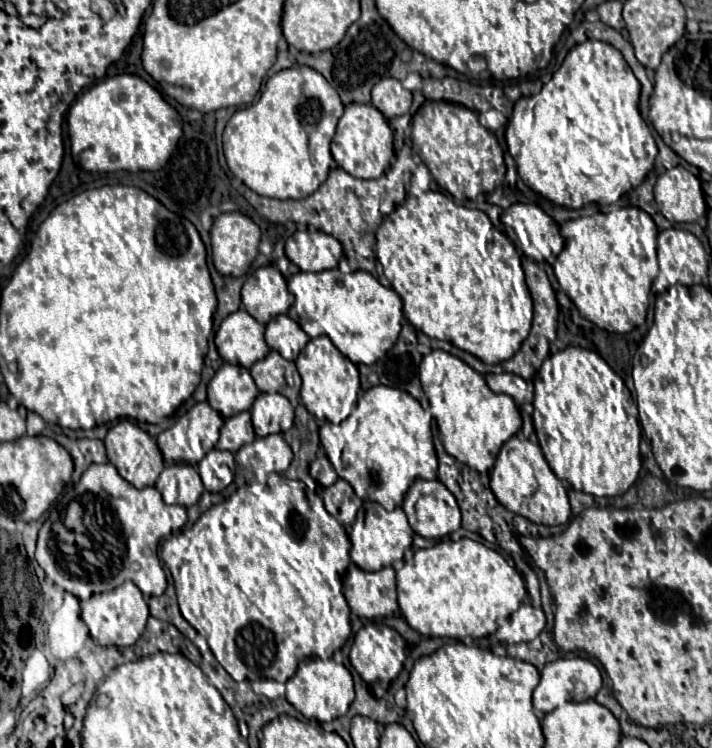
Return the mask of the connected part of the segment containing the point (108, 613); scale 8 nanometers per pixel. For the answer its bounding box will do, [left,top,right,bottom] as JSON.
[82,582,148,646]

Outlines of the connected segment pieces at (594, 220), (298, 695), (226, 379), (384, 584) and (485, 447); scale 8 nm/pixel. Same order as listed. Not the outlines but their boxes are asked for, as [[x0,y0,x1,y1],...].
[[554,206,658,334],[286,658,354,722],[208,366,258,418],[342,564,398,618],[420,350,522,472]]

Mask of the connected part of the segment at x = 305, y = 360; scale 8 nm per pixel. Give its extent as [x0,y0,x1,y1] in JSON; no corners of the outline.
[296,336,360,424]

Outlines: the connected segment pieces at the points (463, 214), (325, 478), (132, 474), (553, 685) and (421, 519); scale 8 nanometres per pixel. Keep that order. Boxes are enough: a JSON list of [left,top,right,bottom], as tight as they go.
[[376,190,532,364],[309,454,338,487],[104,420,164,488],[532,658,602,714],[402,480,460,538]]

